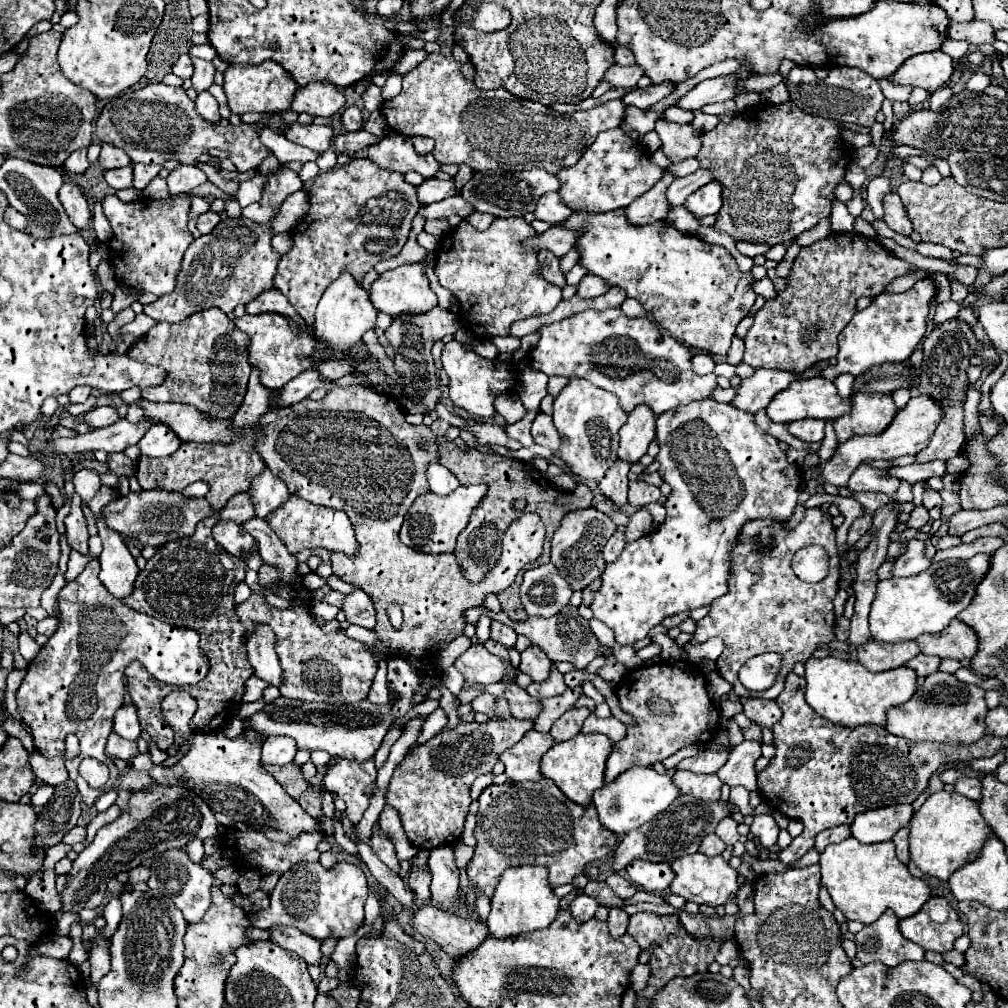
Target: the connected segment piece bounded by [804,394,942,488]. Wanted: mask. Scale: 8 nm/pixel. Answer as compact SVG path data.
M914 396L906 404L904 410L900 410L894 418L894 422L886 428L886 432L878 436L854 436L844 444L838 444L834 456L826 464L818 464L816 468L806 468L804 476L822 476L824 482L832 482L838 488L844 488L848 484L850 474L858 468L860 462L864 460L890 460L896 456L906 456L906 454L918 454L920 450L926 448L930 442L930 436L934 434L934 428L938 426L938 420L942 420L942 408L938 408L936 400L930 400L930 396Z

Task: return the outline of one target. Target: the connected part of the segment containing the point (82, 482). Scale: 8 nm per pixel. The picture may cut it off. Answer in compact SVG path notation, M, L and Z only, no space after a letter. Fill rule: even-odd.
M88 468L76 472L72 484L74 484L74 490L82 496L82 502L84 502L84 504L86 504L86 502L96 494L96 490L100 488L98 474L96 474L94 470L88 470Z

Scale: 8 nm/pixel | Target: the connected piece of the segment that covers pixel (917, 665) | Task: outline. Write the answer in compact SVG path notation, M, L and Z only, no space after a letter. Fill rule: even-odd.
M918 654L914 660L908 660L906 666L912 666L916 670L918 676L928 676L938 672L940 666L940 658L938 656L926 656L926 654Z

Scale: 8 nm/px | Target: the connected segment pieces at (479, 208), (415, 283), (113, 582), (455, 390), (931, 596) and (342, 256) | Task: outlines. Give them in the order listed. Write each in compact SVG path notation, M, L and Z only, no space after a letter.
M538 168L530 172L498 172L498 170L484 170L474 172L474 176L464 184L462 198L468 200L476 212L488 212L498 218L510 218L510 216L524 216L526 212L534 212L536 202L546 192L558 192L560 180L554 174L542 172Z
M420 264L398 266L394 270L380 274L378 280L374 280L370 286L370 300L378 312L384 312L392 318L402 316L402 314L422 314L438 304L438 298L430 288L426 268Z
M102 516L98 518L98 536L104 544L104 550L100 554L102 570L98 578L112 596L126 598L130 590L134 590L134 580L140 572L136 560L128 552L122 536L102 522Z
M452 340L444 346L442 364L444 364L444 370L450 378L450 398L452 398L452 402L458 408L466 410L468 414L472 414L476 418L492 418L496 414L494 398L498 394L514 392L516 386L518 386L518 376L516 376L514 366L512 366L512 374L510 374L510 366L506 362L486 360L486 358L474 354L472 350L468 350L464 344L460 344L456 340Z
M978 554L970 560L942 560L926 572L910 578L888 578L878 584L878 592L870 610L870 634L880 642L914 640L924 632L942 632L958 612L974 598L976 586L990 570L990 556Z
M356 158L346 166L318 174L308 194L310 210L294 230L292 248L278 264L274 286L312 324L320 296L340 272L350 272L356 282L362 282L364 274L380 260L392 258L404 248L420 202L416 188L400 172L382 170L368 158Z

